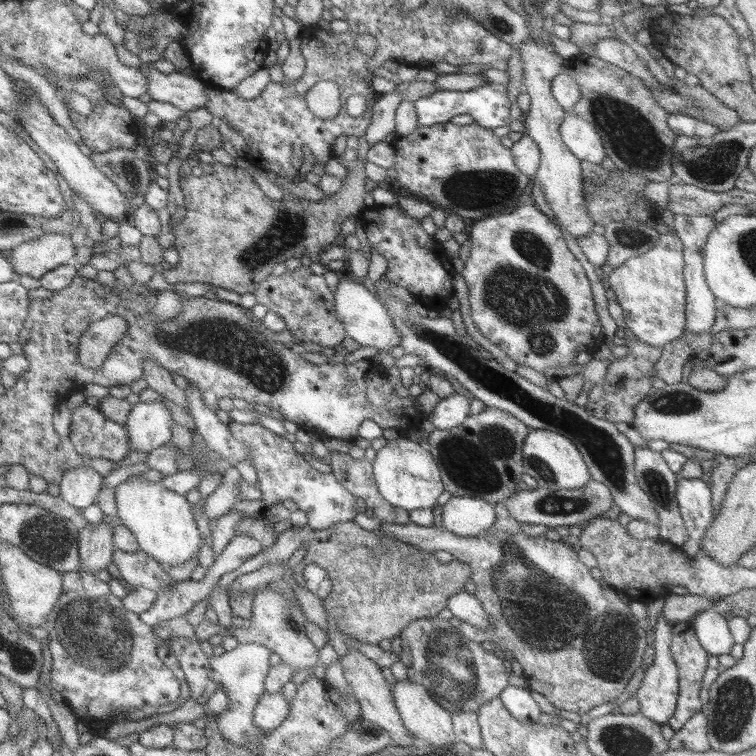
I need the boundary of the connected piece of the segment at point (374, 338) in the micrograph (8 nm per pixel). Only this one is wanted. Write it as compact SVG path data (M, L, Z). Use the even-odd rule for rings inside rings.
M348 277L340 279L335 290L337 312L340 320L347 329L348 336L358 342L360 346L370 346L376 350L388 352L401 344L401 338L395 322L386 312L386 308L380 304L380 300L376 296L372 296L364 286L360 286L358 282L348 280Z

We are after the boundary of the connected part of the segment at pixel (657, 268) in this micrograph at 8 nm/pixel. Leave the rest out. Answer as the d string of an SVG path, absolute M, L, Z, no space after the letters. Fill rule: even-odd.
M675 233L661 234L655 245L609 273L612 292L622 307L626 328L638 337L638 345L660 347L680 339L685 332L686 291L683 277L683 244Z

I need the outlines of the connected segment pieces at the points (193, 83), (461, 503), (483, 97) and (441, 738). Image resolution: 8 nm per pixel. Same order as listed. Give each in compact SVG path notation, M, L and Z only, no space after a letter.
M151 64L140 69L148 77L148 93L154 100L175 104L186 112L206 106L210 85L204 84L193 71L164 74Z
M452 497L442 508L442 527L460 538L484 536L495 520L495 506L479 497Z
M488 83L467 91L439 90L434 94L415 100L414 104L418 117L417 121L420 125L427 127L444 124L454 116L460 116L460 114L472 116L476 124L489 129L506 126L511 122L507 85L502 84Z
M408 679L397 680L392 686L392 694L403 725L414 738L420 740L421 744L445 747L456 743L451 712L441 707L427 688Z

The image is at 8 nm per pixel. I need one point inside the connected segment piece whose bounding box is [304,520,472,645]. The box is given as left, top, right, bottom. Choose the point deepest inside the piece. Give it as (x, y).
(379, 585)

